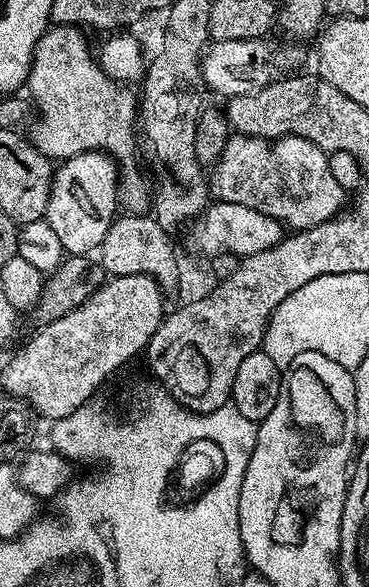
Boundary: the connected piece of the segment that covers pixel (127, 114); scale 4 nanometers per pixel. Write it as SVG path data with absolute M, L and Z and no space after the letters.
M75 25L52 26L35 47L35 57L31 61L31 72L27 75L25 91L31 94L35 107L39 110L39 120L31 127L30 142L52 161L72 159L75 155L102 153L110 157L119 168L117 171L117 199L127 206L131 213L143 213L149 207L149 191L143 184L143 175L135 164L135 135L137 139L137 95L130 86L111 78L103 70L100 60L91 56L84 32Z

